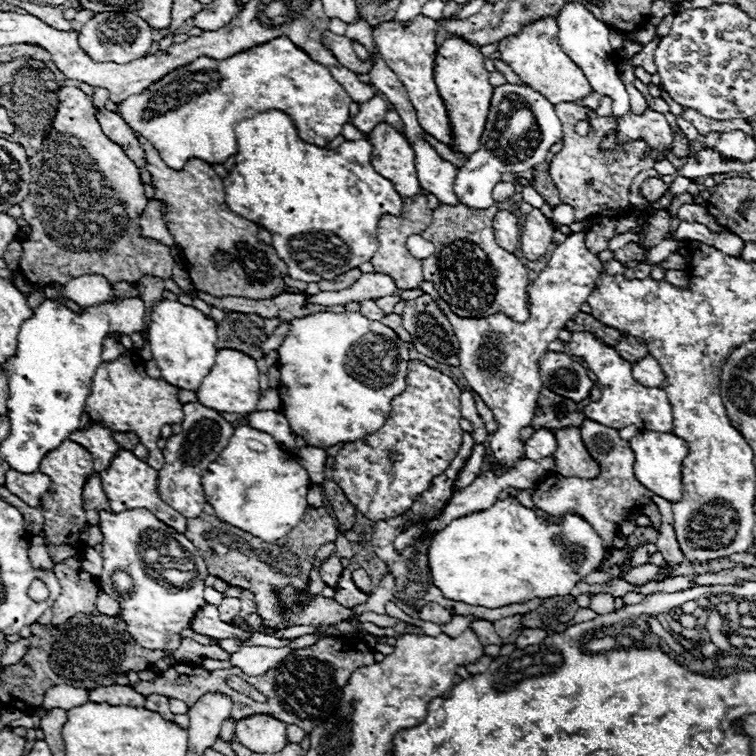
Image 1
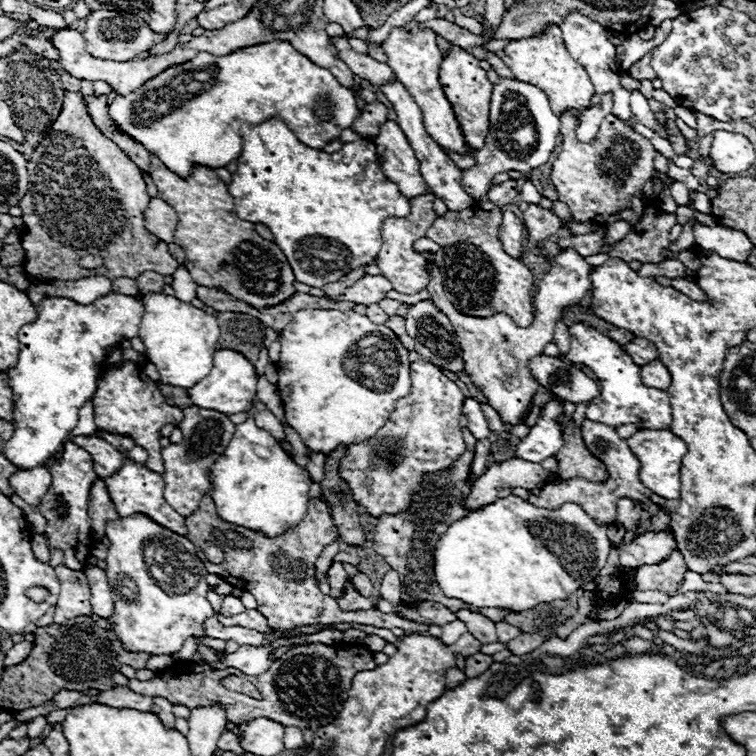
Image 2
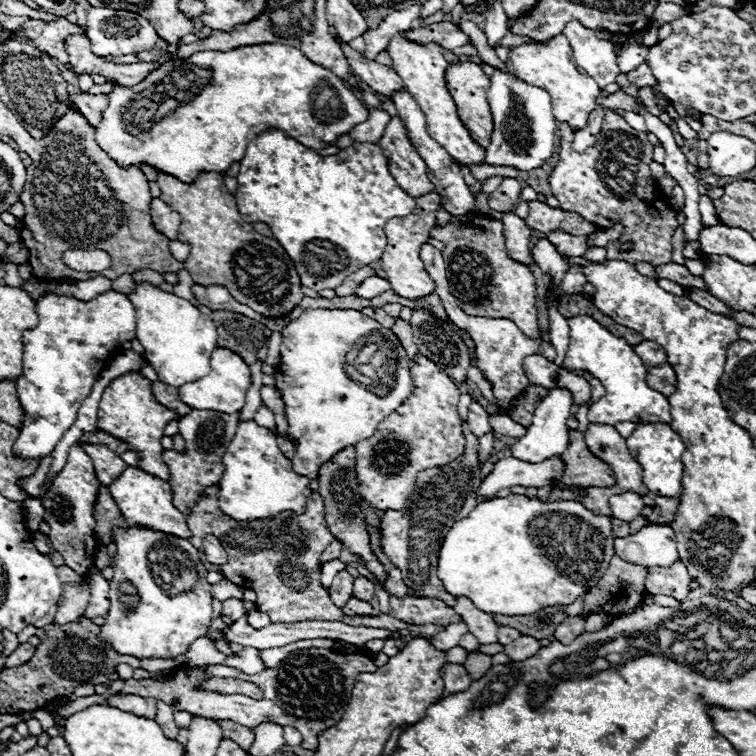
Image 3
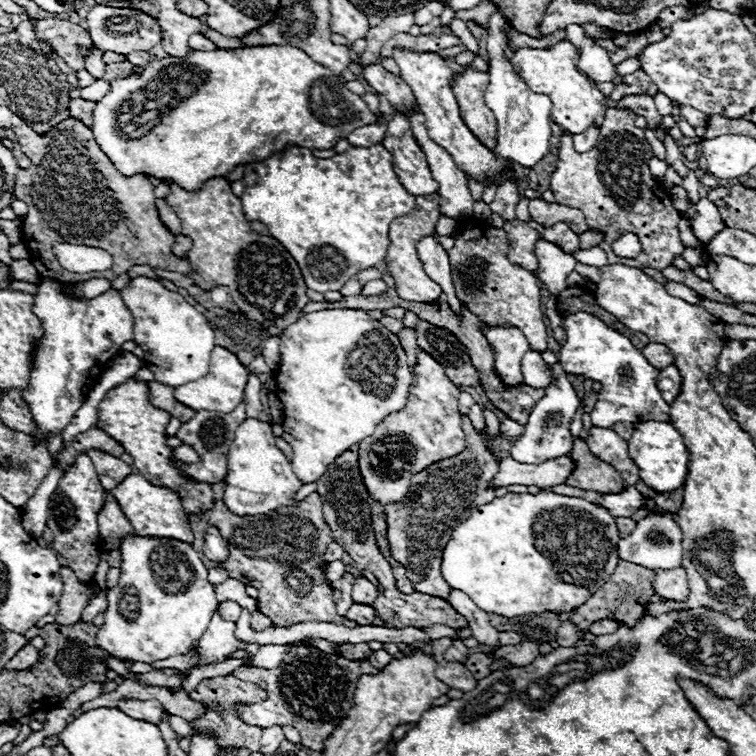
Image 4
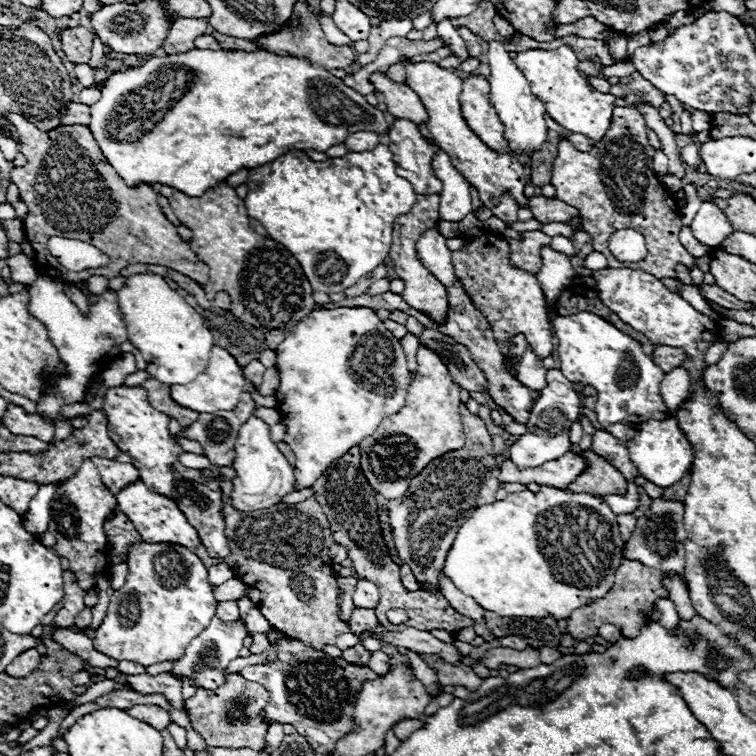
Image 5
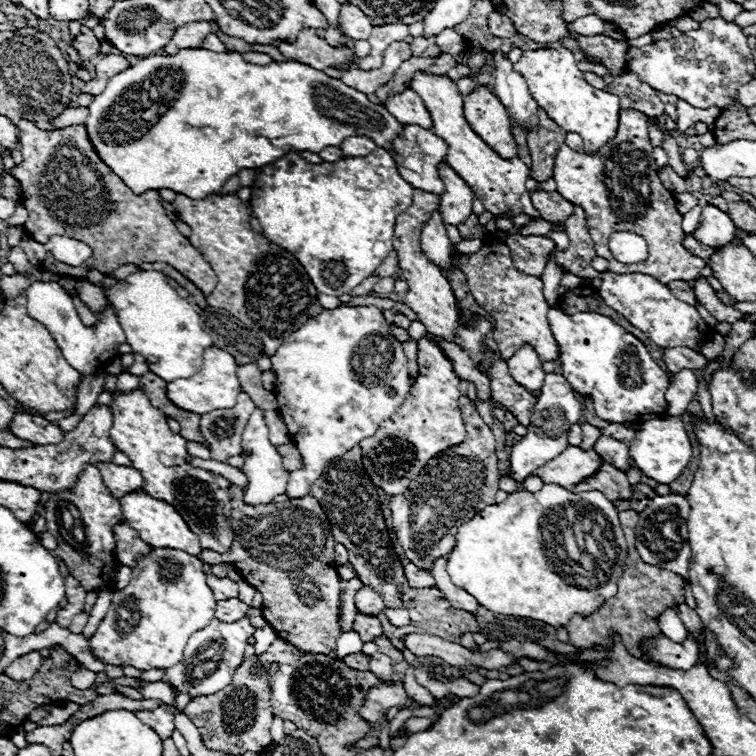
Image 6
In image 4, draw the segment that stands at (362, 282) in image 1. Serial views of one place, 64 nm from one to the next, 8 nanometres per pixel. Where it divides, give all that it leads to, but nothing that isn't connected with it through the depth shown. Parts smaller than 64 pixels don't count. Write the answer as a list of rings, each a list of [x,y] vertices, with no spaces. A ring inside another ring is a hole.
[[[370,280],[370,282],[366,282],[366,284],[362,286],[360,294],[362,294],[362,296],[374,296],[374,294],[384,292],[384,290],[388,290],[388,284],[386,284],[384,280]]]

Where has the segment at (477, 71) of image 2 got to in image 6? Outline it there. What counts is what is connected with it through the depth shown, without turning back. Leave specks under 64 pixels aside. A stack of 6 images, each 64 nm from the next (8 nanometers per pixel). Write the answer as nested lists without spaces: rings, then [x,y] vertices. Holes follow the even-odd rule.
[[[488,86],[476,88],[464,96],[464,114],[472,130],[476,130],[476,134],[480,134],[480,138],[484,138],[484,142],[488,142],[502,158],[516,156],[508,114]]]

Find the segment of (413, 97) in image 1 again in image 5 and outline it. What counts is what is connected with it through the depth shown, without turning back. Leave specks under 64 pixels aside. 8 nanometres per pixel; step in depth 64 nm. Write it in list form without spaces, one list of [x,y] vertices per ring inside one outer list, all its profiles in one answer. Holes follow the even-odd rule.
[[[400,58],[400,62],[406,66],[406,86],[412,86],[412,90],[420,94],[420,102],[424,102],[424,108],[428,112],[426,128],[430,132],[430,138],[434,138],[434,142],[452,158],[456,170],[460,170],[460,174],[464,174],[464,178],[468,178],[468,182],[478,188],[482,204],[492,208],[500,200],[500,194],[504,194],[504,190],[510,190],[516,202],[520,206],[526,206],[526,174],[522,164],[512,154],[498,154],[490,150],[462,118],[458,100],[462,80],[458,78],[458,74],[442,68],[438,62],[412,62],[410,58]]]

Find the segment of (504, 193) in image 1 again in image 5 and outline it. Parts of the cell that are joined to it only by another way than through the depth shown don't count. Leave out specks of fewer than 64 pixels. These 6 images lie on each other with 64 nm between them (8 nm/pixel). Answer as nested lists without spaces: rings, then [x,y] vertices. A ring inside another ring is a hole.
[[[506,192],[506,194],[500,198],[500,204],[492,208],[492,214],[498,216],[500,220],[504,220],[504,222],[516,222],[516,220],[518,220],[516,210],[518,210],[516,200],[512,198],[512,194]]]

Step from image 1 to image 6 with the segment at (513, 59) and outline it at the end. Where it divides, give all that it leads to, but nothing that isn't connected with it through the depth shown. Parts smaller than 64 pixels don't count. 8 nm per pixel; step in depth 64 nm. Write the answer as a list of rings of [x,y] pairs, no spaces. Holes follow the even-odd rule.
[[[540,48],[526,50],[522,58],[516,62],[516,72],[520,72],[526,82],[532,98],[540,102],[540,108],[566,132],[576,132],[584,140],[586,152],[596,152],[612,134],[618,130],[618,112],[620,104],[614,94],[592,88],[576,66],[574,54],[568,48]]]

